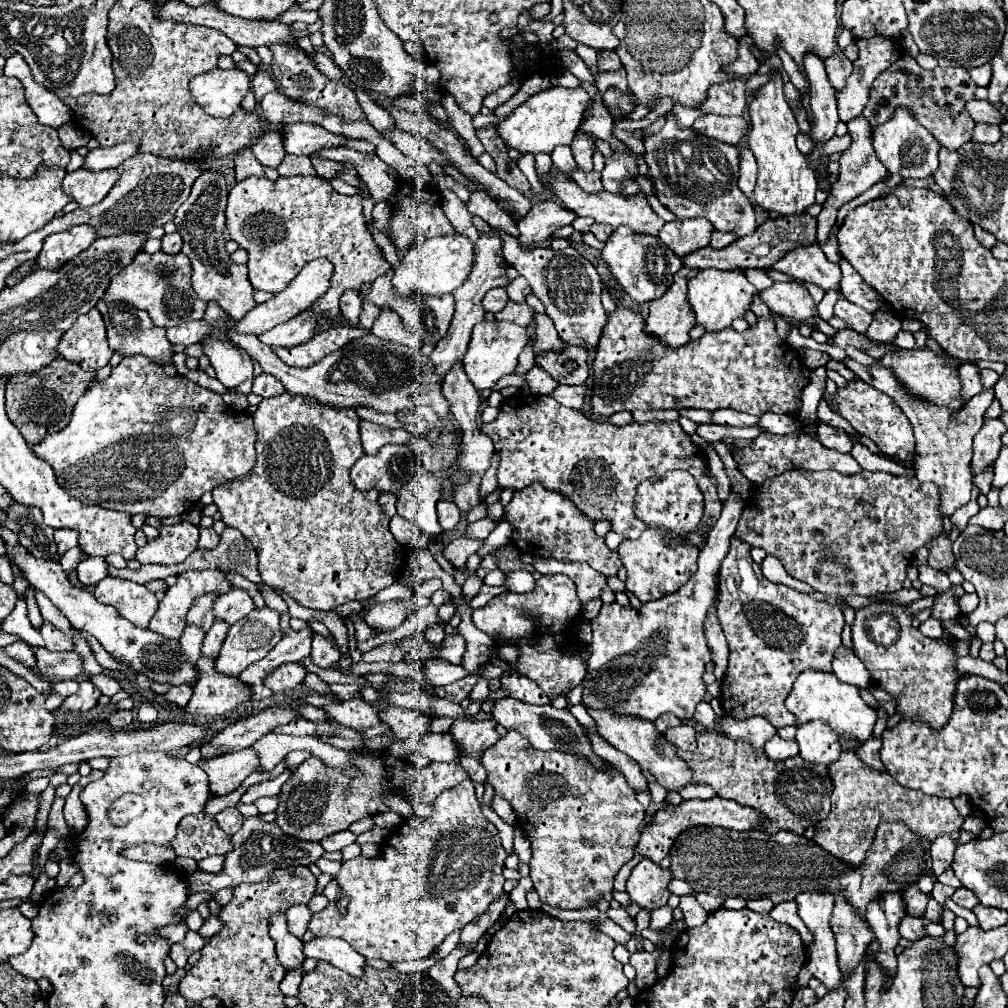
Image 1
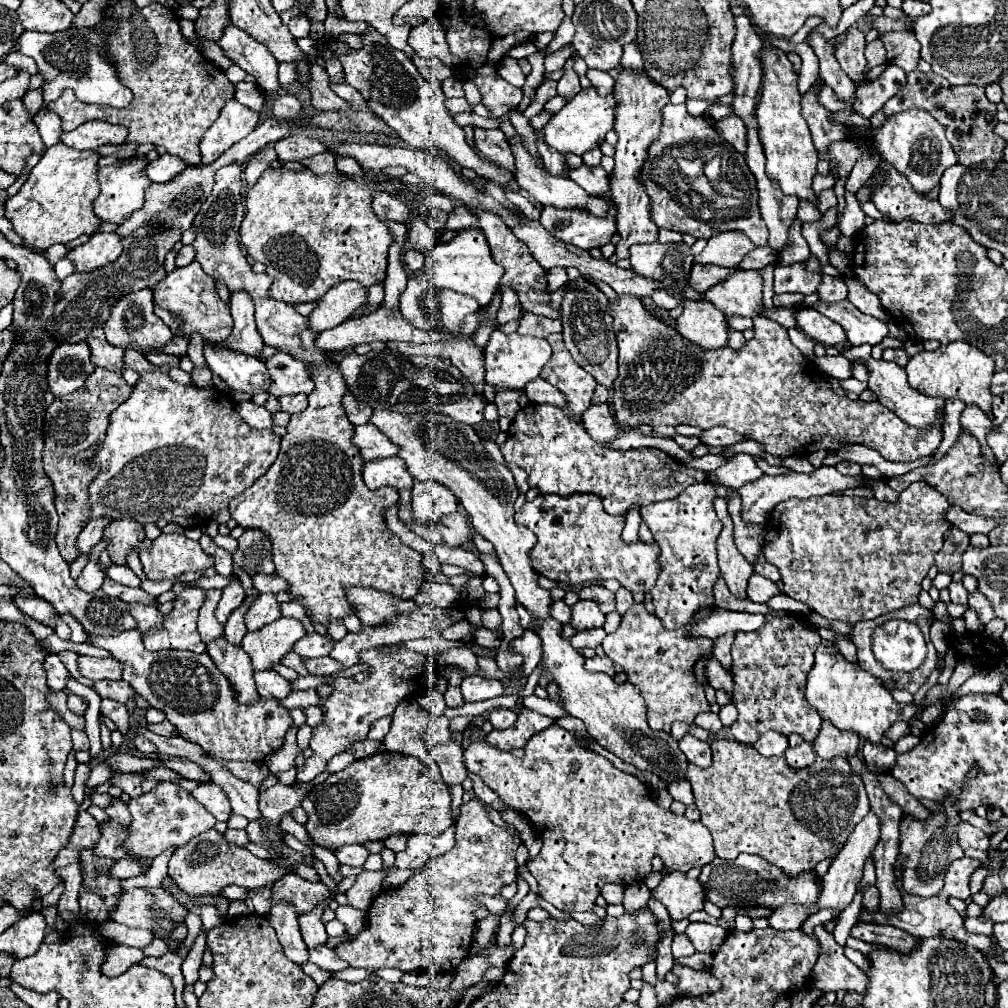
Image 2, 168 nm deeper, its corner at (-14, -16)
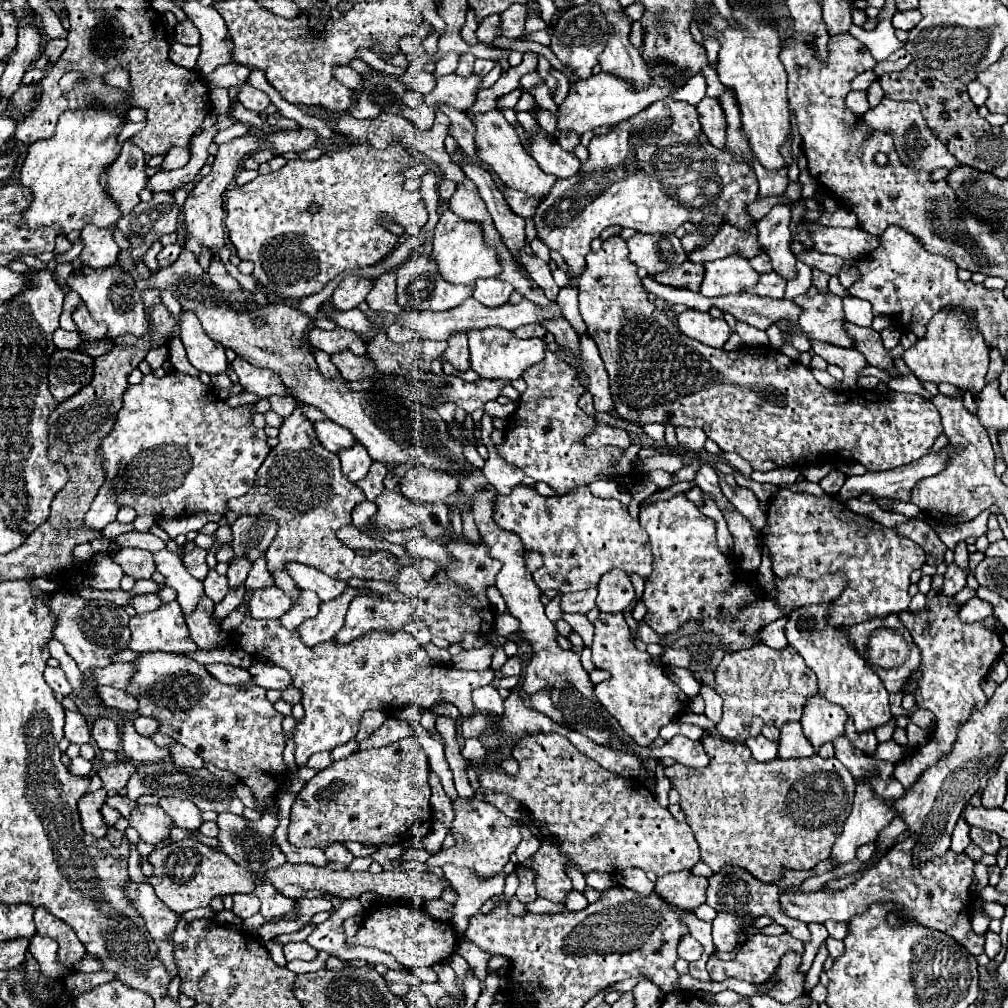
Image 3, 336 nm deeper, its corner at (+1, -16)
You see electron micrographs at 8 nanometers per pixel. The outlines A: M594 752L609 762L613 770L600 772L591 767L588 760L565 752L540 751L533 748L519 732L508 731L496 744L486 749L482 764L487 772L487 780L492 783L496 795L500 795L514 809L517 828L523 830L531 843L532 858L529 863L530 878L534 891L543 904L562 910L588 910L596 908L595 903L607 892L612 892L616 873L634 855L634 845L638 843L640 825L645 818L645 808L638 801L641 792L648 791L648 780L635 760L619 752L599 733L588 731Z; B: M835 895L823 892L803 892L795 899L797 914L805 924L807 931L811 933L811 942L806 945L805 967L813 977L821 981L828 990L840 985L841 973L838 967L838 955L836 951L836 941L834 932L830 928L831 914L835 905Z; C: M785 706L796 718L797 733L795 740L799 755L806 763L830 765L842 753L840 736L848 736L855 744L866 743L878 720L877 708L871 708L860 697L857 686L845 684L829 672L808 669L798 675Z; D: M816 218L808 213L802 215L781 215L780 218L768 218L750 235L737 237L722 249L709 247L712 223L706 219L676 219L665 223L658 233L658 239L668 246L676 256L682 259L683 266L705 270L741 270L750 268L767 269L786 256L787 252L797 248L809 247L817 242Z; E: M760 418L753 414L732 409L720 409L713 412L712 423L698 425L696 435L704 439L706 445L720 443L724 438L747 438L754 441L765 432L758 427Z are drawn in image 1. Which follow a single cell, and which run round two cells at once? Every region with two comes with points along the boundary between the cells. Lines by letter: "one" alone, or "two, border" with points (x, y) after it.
A: two, border (613, 769), (615, 768), (623, 776), (636, 793)
B: one
C: two, border (797, 727), (817, 719), (824, 722), (839, 736)
D: two, border (708, 246), (699, 247), (681, 258)
E: two, border (712, 423), (735, 426), (757, 425)

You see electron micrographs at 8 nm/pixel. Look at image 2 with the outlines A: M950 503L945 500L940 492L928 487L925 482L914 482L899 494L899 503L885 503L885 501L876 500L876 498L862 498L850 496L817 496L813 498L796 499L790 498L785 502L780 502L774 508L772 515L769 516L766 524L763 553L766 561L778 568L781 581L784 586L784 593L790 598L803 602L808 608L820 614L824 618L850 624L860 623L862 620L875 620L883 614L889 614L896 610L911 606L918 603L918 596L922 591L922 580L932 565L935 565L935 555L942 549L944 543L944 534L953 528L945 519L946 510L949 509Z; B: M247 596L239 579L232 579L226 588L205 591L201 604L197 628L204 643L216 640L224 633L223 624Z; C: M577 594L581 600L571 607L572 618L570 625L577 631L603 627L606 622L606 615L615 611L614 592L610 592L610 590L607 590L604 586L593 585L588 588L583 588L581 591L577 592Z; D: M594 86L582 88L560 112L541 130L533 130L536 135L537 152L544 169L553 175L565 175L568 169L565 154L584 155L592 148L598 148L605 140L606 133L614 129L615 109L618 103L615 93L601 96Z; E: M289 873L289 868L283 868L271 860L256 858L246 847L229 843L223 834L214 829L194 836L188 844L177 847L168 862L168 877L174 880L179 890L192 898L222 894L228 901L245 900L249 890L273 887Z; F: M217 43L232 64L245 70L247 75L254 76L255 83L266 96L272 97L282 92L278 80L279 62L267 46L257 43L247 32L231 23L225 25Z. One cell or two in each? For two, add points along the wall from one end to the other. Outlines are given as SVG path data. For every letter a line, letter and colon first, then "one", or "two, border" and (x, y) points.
A: one
B: two, border (223, 590), (214, 610), (215, 618), (222, 625)
C: two, border (581, 599), (592, 600), (605, 615)
D: two, border (543, 129), (543, 139), (564, 154)
E: two, border (248, 890), (241, 885), (231, 884), (226, 885), (221, 890), (221, 893)
F: one

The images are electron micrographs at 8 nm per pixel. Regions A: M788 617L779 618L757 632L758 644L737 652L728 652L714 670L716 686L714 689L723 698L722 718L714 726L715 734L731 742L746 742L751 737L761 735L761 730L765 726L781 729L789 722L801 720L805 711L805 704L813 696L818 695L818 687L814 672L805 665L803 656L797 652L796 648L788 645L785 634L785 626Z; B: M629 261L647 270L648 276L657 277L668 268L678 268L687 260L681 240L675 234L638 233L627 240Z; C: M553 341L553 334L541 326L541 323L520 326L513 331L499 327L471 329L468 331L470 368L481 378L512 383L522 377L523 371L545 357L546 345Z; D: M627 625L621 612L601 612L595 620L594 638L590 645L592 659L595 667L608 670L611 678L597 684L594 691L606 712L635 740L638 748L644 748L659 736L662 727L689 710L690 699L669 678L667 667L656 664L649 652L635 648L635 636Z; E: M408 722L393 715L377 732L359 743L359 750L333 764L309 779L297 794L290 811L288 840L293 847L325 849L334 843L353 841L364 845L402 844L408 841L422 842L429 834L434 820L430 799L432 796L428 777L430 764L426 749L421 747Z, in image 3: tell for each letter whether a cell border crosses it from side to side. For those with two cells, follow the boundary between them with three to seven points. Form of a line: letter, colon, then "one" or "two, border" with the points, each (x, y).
A: two, border (759, 642), (776, 649), (788, 645)
B: one
C: two, border (513, 331), (514, 335), (521, 338), (539, 337), (546, 344)
D: one
E: two, border (415, 737), (405, 736), (381, 747), (359, 749)

